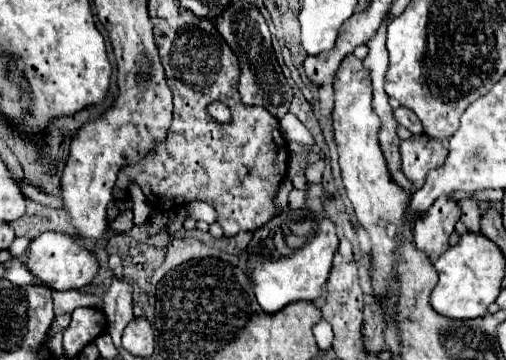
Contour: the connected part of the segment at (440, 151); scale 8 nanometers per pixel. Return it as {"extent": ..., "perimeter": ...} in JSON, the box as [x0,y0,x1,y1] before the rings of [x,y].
{"extent":[400,134,448,190],"perimeter":[[[418,134],[400,142],[400,156],[404,176],[414,184],[414,190],[418,190],[422,188],[426,174],[446,162],[448,150],[440,140]]]}

